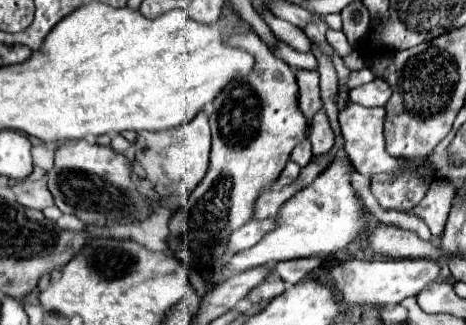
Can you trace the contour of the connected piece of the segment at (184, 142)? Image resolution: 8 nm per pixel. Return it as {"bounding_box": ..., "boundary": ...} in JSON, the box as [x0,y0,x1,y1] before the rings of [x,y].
{"bounding_box":[135,112,211,192],"boundary":[[[199,112],[189,122],[161,132],[139,132],[135,142],[135,160],[145,170],[145,178],[151,180],[157,188],[171,182],[185,182],[185,192],[191,192],[205,176],[209,168],[209,150],[211,150],[211,132],[209,122],[203,112]]]}

